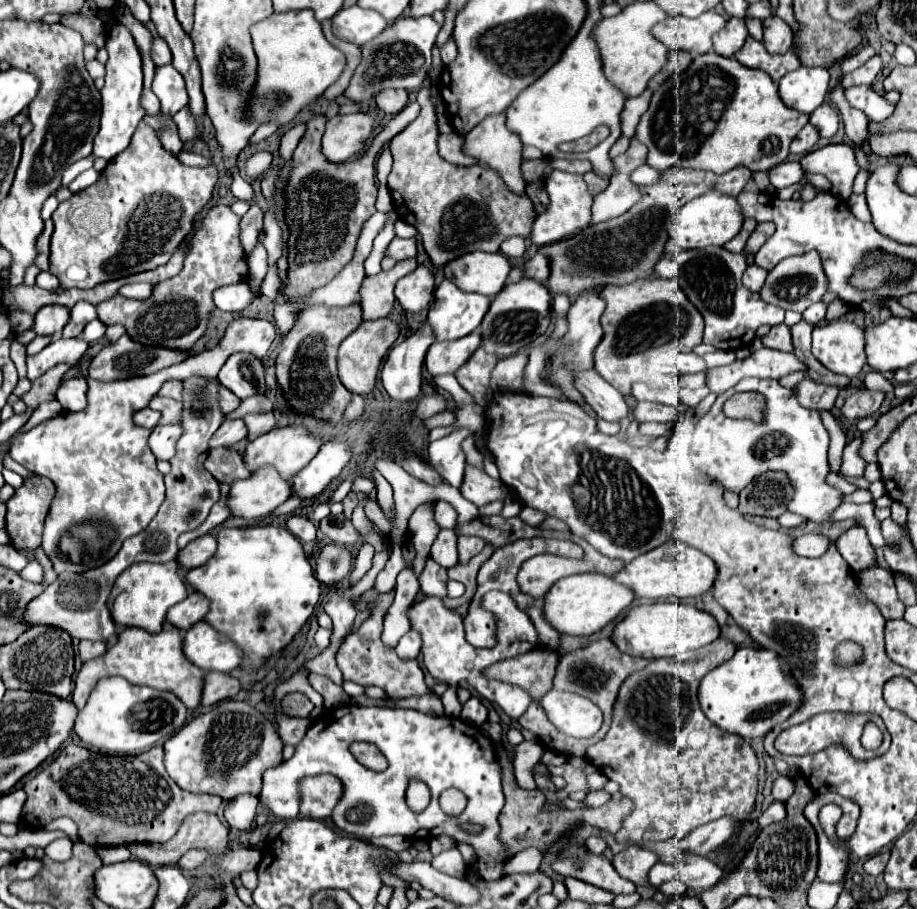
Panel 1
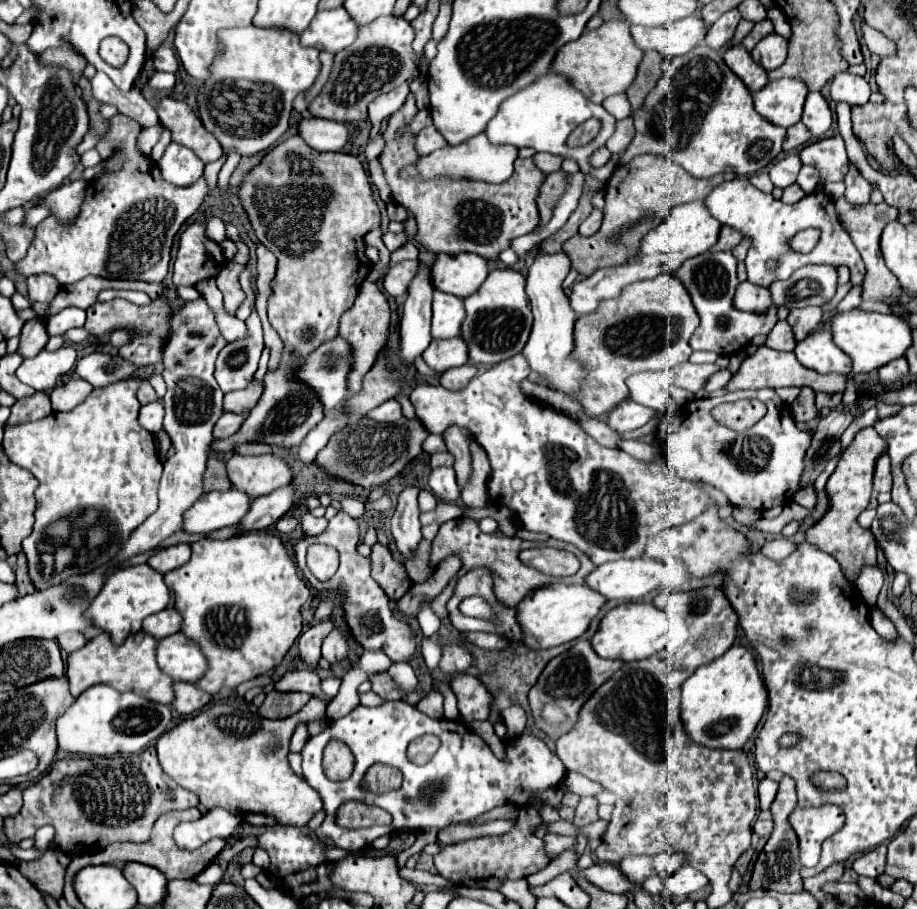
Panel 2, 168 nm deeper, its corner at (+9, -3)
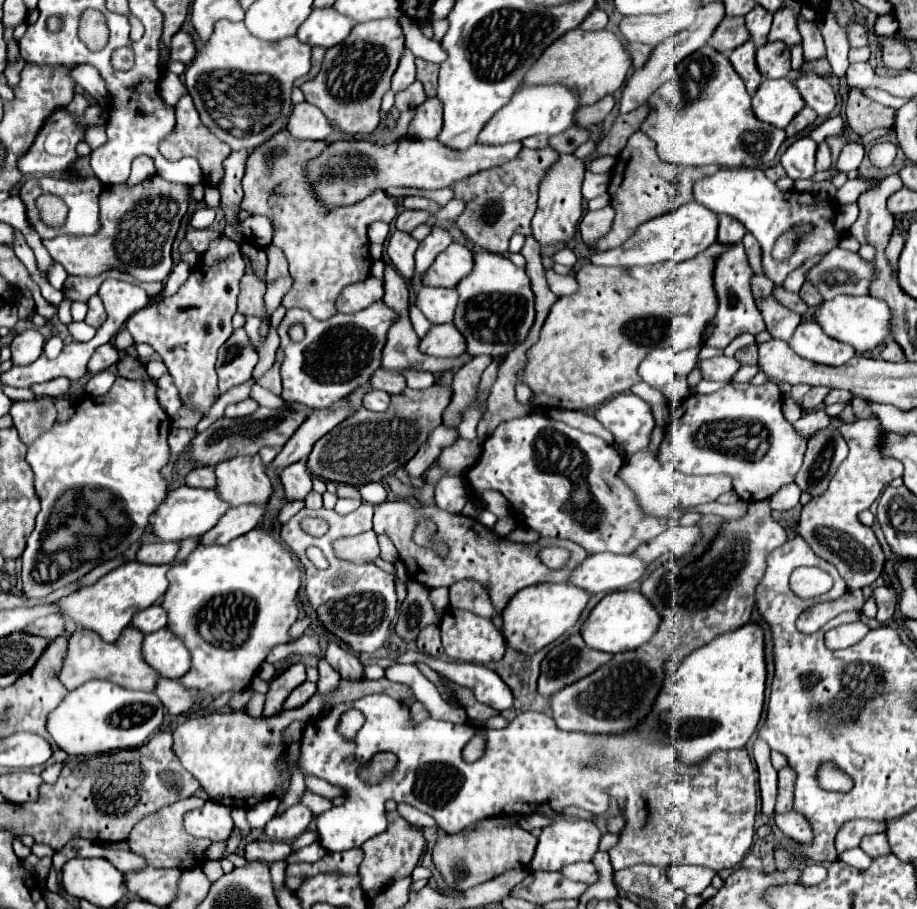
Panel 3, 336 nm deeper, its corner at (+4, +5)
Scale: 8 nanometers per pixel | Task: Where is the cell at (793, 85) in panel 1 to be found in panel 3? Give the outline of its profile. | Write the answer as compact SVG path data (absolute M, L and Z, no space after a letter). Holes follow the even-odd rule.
M765 79L753 95L753 113L761 121L783 129L803 107L803 97L789 79Z

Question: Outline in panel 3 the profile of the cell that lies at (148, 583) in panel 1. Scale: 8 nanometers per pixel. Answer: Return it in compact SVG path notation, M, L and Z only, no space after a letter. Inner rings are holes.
M129 561L105 577L101 577L95 585L81 587L69 597L63 597L57 601L57 605L63 609L61 613L71 617L75 623L83 625L85 629L91 629L103 637L103 641L113 643L119 639L119 633L131 625L131 619L137 611L147 609L155 605L167 591L169 581L165 577L167 565L145 565L139 561Z

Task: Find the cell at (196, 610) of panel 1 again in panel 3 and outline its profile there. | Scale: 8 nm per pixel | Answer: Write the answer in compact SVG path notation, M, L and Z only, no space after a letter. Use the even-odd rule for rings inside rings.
M151 605L151 607L135 613L131 625L141 629L147 635L147 633L159 631L167 625L167 613L161 609L161 605Z

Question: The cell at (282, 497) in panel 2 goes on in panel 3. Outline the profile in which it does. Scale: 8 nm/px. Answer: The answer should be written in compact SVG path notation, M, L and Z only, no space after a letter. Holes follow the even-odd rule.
M267 503L233 507L221 517L221 521L209 533L205 533L201 537L201 543L203 545L211 545L211 543L225 545L231 539L235 539L239 535L245 535L247 531L255 529L257 523L265 517L265 513L267 513Z

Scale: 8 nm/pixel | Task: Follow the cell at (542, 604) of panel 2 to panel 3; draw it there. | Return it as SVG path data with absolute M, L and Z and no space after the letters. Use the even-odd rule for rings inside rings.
M541 583L519 591L503 611L503 633L507 643L525 655L533 655L569 631L581 617L591 595L567 583Z

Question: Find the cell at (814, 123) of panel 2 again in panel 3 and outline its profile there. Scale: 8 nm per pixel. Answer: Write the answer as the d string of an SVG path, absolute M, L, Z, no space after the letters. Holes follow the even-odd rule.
M803 75L795 81L799 93L807 107L811 107L819 117L829 117L835 109L835 91L825 77L819 75Z

